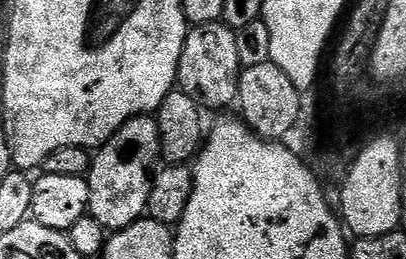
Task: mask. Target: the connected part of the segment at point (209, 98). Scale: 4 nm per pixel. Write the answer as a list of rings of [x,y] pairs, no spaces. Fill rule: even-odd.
[[[223,22],[197,24],[189,27],[188,37],[182,46],[178,66],[178,88],[185,92],[201,109],[228,108],[237,103],[240,94],[240,63],[236,29]]]

